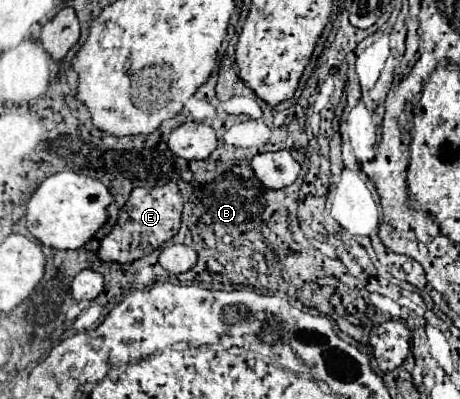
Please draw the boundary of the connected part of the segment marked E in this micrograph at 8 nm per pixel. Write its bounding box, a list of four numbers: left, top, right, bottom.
[99,181,183,265]

